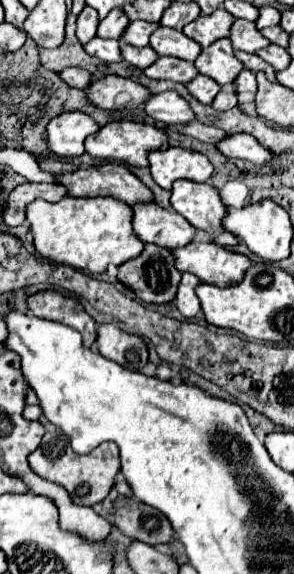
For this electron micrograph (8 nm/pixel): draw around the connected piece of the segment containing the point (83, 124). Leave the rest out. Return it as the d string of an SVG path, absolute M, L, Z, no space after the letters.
M62 113L48 123L48 147L60 157L82 155L84 139L98 129L98 123L84 113Z

